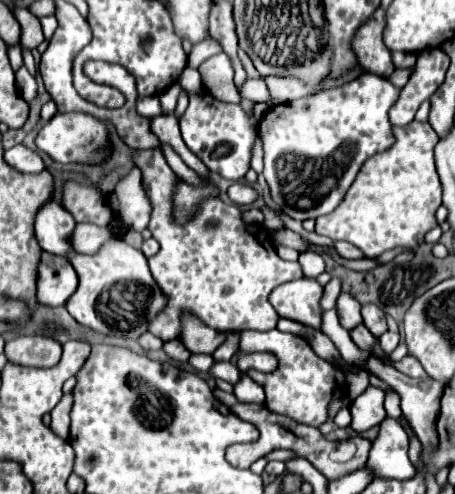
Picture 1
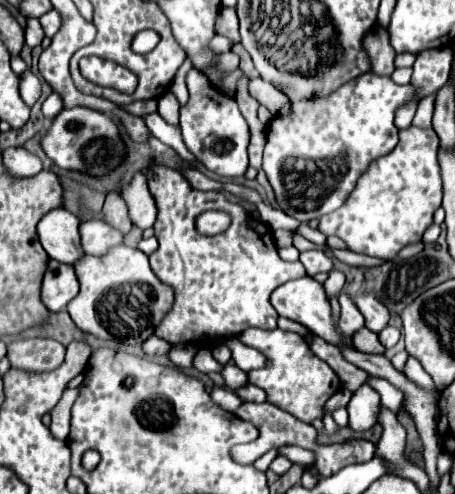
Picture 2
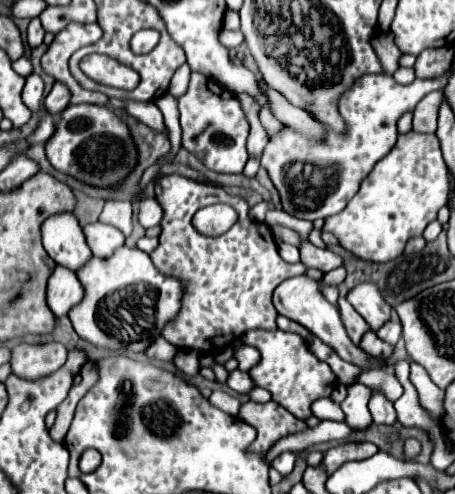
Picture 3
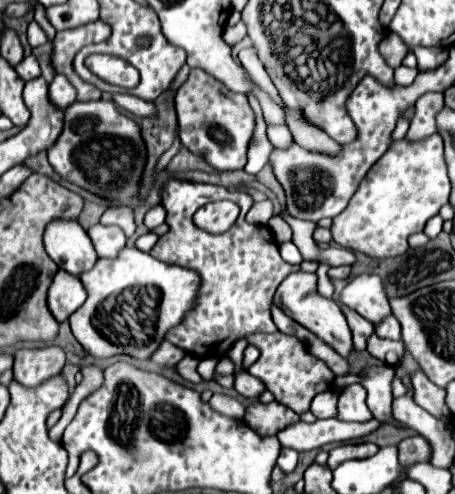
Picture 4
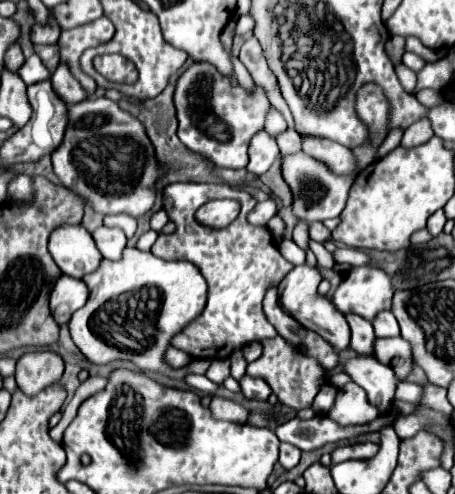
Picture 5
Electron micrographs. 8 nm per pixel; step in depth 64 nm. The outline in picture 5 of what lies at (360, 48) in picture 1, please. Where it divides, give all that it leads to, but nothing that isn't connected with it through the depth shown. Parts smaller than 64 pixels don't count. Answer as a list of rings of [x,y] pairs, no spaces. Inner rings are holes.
[[[392,36],[388,40],[388,56],[392,56],[394,64],[400,64],[404,54],[404,38],[402,36]]]

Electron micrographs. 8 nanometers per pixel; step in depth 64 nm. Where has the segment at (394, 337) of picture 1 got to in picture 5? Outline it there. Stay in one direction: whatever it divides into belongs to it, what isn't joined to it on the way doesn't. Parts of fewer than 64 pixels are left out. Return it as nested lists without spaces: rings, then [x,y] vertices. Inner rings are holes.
[[[382,310],[376,314],[376,318],[372,320],[374,332],[378,338],[388,338],[388,336],[400,336],[400,328],[396,324],[396,318],[392,316],[390,310]]]

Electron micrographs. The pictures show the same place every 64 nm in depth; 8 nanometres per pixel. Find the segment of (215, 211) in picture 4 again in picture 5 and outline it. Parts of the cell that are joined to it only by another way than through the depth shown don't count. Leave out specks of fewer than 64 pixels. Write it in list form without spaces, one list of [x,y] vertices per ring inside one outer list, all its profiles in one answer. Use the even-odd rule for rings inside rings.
[[[220,198],[220,200],[210,200],[201,206],[195,217],[204,226],[212,228],[224,228],[228,226],[240,212],[240,202],[232,198]]]

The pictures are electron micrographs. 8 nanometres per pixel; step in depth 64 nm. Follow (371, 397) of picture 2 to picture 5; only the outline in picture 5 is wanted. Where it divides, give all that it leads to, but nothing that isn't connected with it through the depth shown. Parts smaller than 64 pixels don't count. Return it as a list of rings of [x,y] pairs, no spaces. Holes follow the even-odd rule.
[[[348,382],[338,390],[334,406],[326,414],[340,426],[360,426],[382,416],[382,412],[368,402],[366,392],[356,384]]]

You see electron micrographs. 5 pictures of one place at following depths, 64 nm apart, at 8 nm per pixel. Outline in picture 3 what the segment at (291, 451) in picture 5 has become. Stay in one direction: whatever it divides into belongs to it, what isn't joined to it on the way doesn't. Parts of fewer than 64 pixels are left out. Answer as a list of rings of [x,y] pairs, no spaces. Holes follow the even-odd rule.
[[[282,452],[280,456],[274,458],[272,468],[276,468],[282,476],[286,476],[286,474],[290,474],[294,470],[294,462],[296,462],[296,454],[294,452]]]

